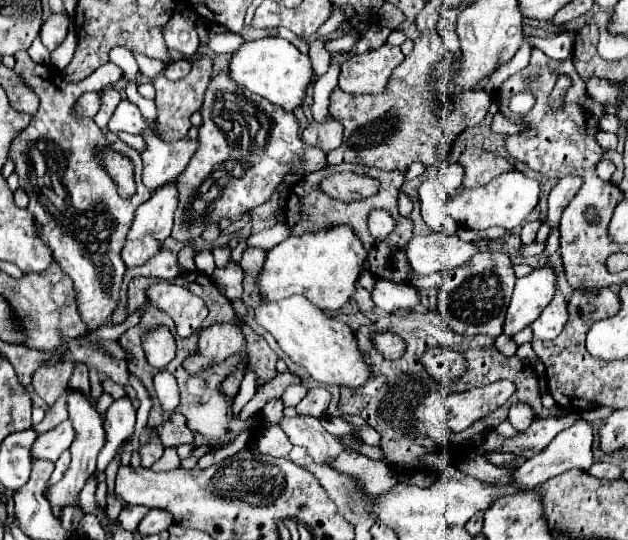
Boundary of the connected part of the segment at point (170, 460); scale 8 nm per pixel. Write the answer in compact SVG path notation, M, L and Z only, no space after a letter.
M165 448L161 460L157 460L157 462L151 466L151 470L173 470L173 468L177 468L179 464L181 464L181 460L179 460L179 456L177 456L177 450L175 450L175 448Z

